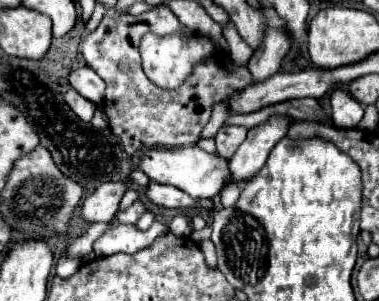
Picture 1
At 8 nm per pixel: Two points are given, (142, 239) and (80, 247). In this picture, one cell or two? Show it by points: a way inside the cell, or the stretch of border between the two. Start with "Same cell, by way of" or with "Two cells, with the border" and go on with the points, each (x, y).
Two cells, with the border (93, 251), (94, 242), (96, 242), (96, 240), (98, 240), (98, 238), (100, 238), (100, 236), (104, 234), (104, 232), (107, 232), (109, 228)

